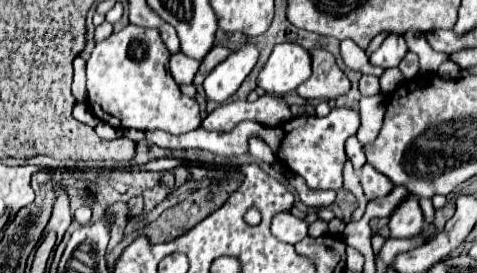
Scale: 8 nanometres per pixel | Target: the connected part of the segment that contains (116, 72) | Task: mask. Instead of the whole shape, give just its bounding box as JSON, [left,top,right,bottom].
[86,25,200,135]

